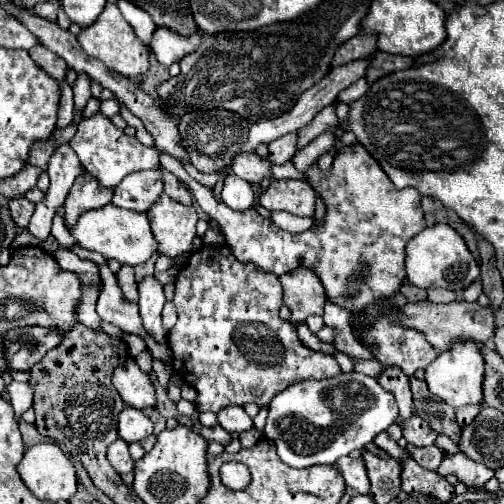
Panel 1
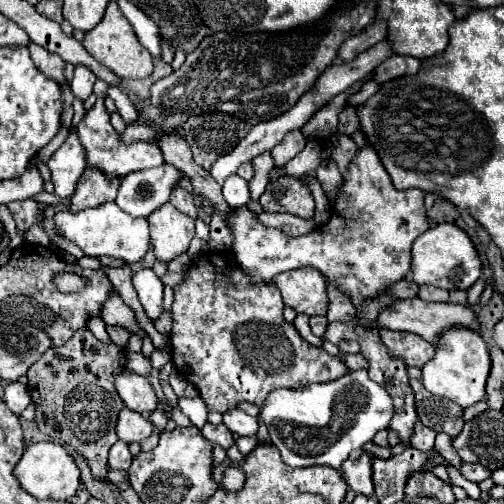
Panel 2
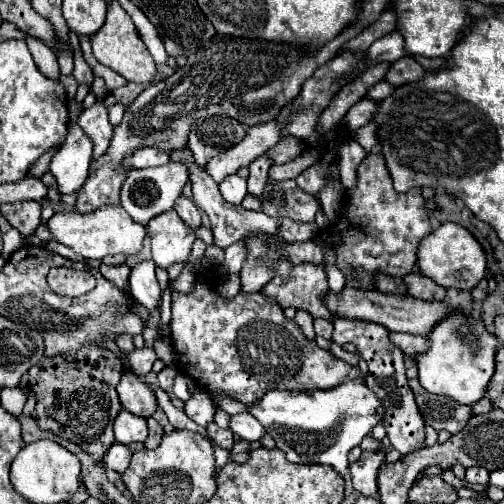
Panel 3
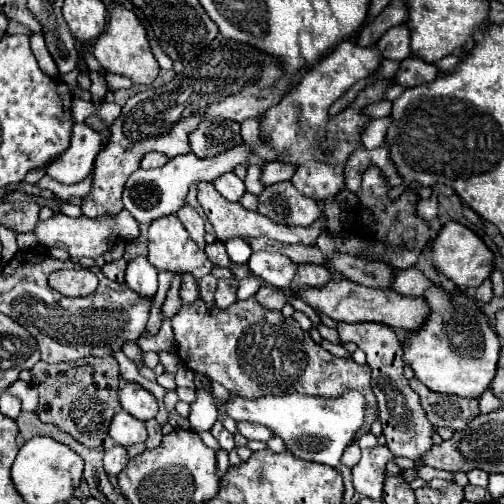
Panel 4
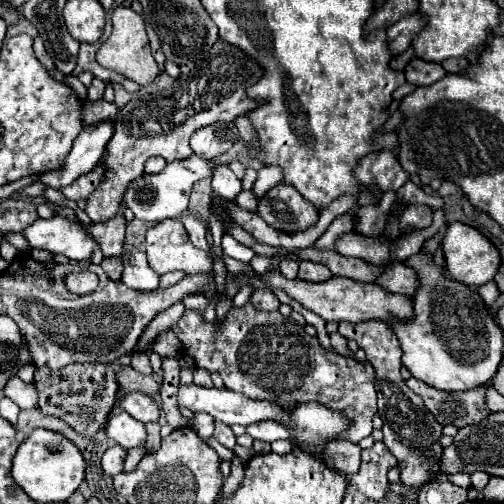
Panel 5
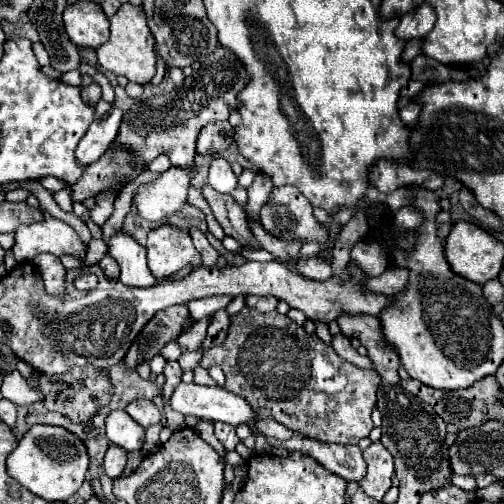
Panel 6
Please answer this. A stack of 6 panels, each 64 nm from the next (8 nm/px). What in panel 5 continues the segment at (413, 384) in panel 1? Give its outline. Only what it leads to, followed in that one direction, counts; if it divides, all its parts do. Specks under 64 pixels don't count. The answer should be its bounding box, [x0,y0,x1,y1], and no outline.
[406,378,488,428]

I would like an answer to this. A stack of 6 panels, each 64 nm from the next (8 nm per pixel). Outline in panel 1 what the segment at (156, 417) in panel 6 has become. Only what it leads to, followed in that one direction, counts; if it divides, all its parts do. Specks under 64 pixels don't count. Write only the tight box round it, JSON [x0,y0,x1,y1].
[112,360,156,410]

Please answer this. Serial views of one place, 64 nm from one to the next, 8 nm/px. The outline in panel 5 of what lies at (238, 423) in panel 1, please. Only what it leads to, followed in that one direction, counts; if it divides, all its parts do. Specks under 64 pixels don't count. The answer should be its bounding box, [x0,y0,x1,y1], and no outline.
[246,422,288,442]

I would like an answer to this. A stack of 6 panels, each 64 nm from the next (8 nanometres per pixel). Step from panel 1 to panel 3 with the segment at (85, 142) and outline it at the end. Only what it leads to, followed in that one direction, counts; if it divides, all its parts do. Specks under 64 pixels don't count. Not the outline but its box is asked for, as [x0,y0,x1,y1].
[78,100,168,170]

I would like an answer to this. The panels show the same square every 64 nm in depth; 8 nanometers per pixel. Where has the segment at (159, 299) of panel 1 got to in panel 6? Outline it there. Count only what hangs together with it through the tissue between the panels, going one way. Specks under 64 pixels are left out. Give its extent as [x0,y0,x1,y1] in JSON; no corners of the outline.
[110,230,158,288]

